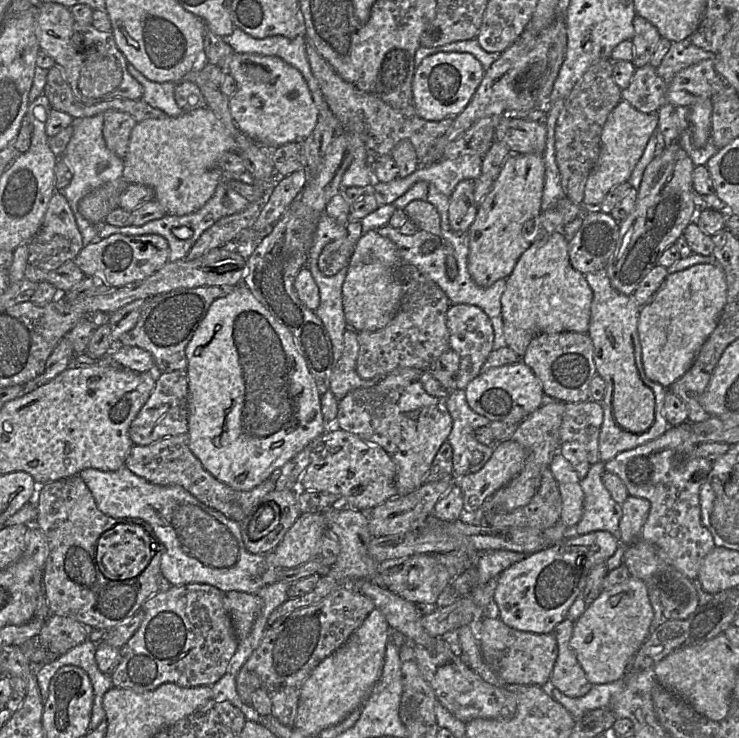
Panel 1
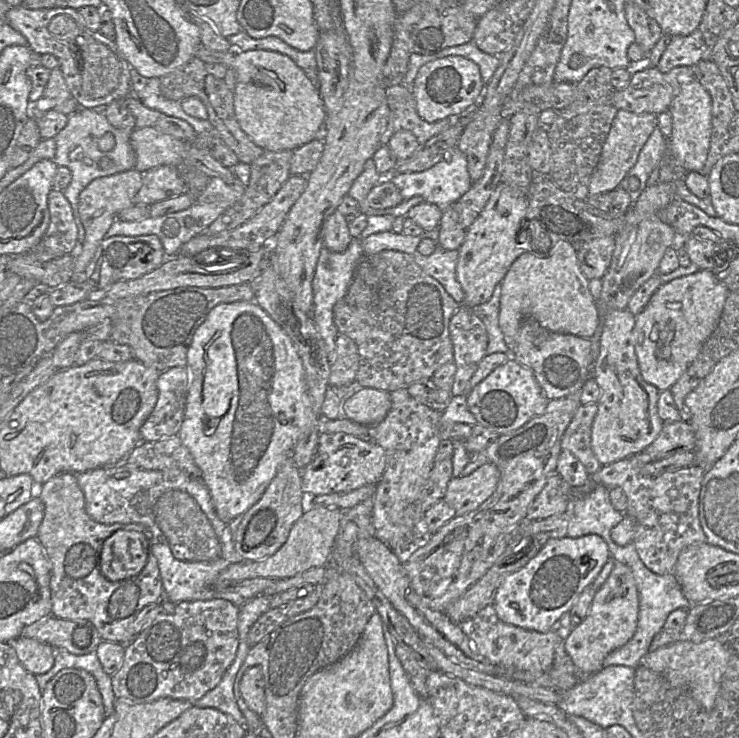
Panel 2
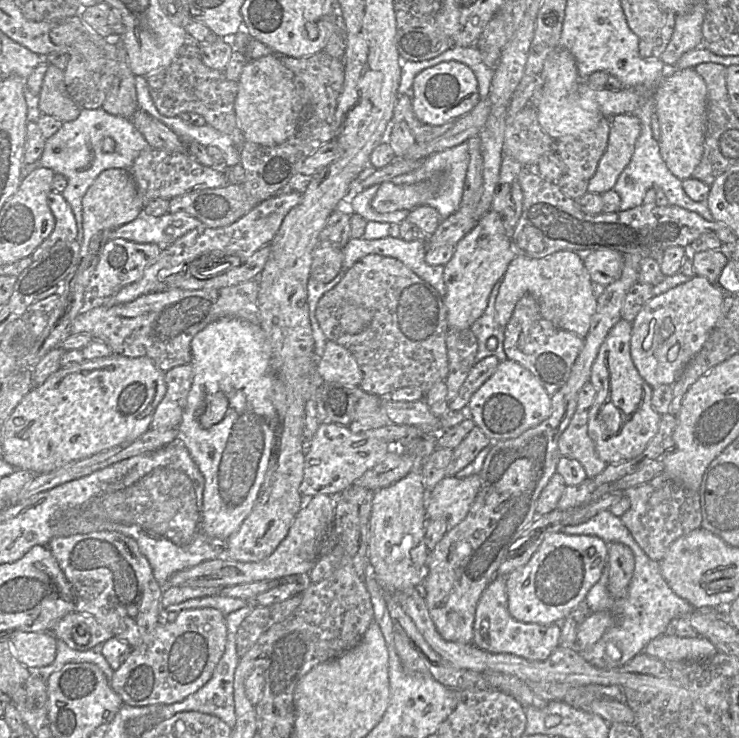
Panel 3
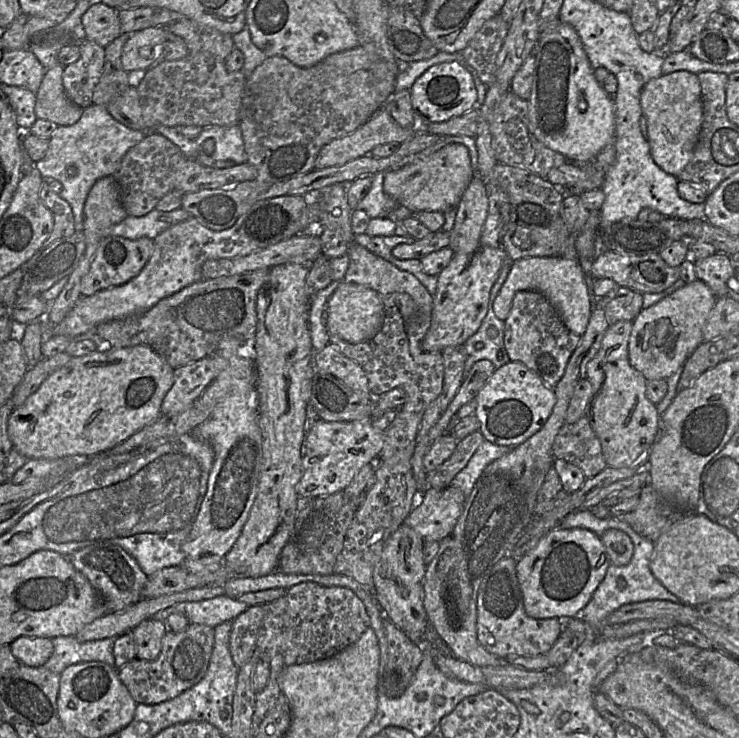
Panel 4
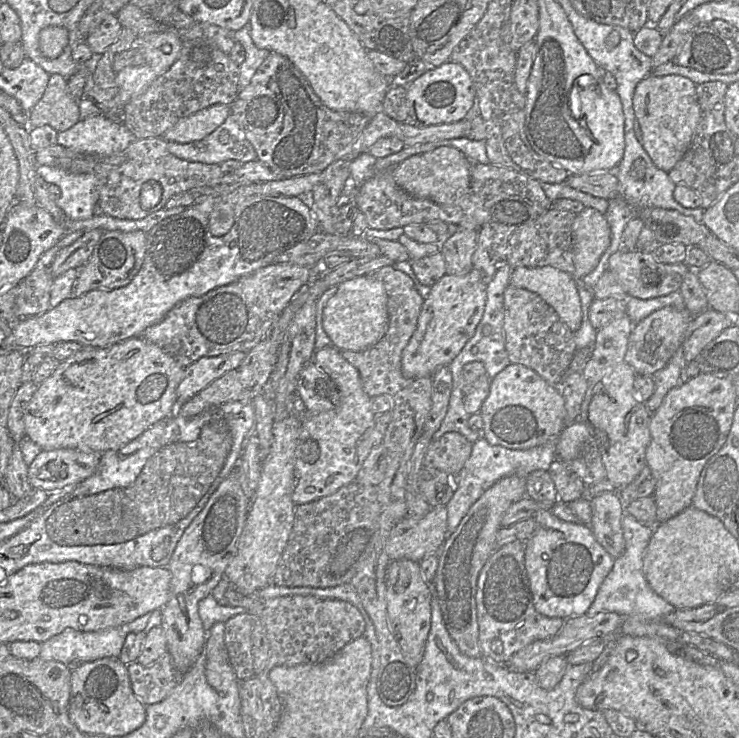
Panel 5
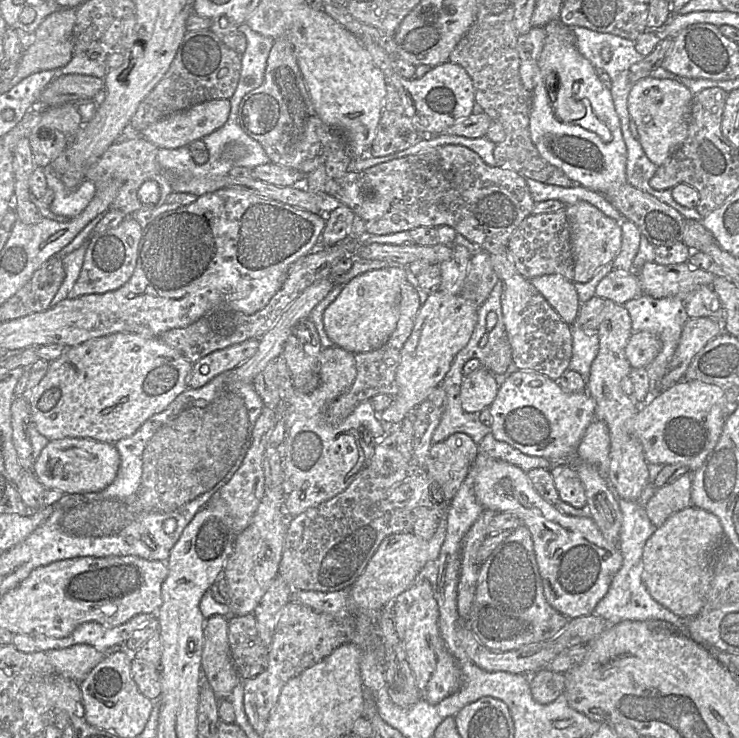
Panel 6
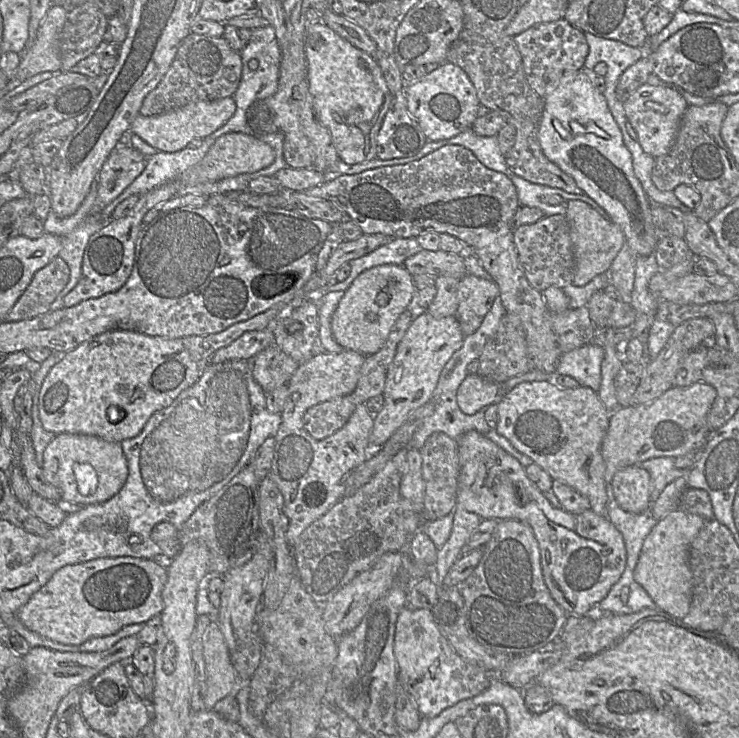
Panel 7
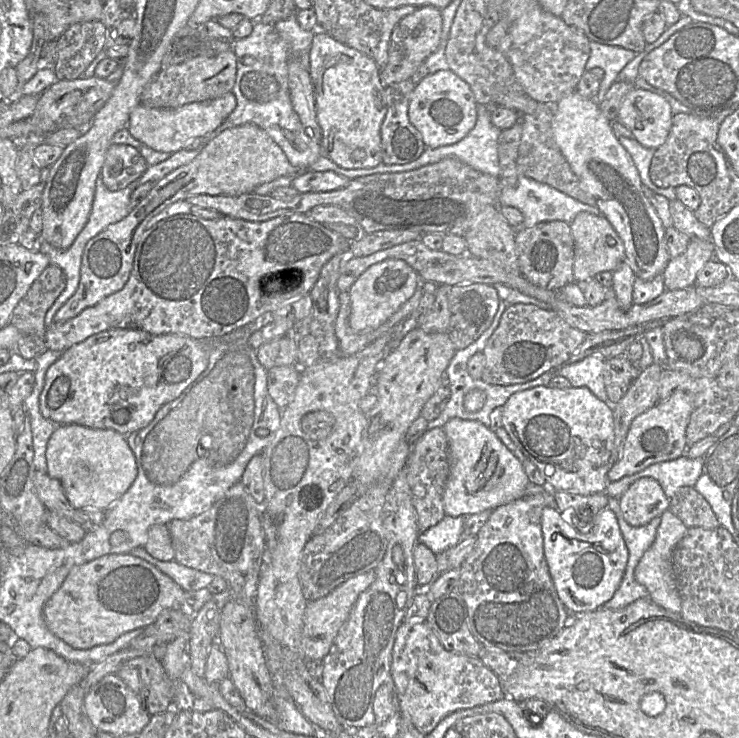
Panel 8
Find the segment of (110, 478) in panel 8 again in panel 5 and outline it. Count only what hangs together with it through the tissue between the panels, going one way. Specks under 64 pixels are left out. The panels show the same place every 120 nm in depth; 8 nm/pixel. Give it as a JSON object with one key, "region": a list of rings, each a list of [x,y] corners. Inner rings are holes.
{"region":[[[70,448],[42,450],[28,465],[29,483],[49,493],[74,486],[96,471],[99,456]]]}

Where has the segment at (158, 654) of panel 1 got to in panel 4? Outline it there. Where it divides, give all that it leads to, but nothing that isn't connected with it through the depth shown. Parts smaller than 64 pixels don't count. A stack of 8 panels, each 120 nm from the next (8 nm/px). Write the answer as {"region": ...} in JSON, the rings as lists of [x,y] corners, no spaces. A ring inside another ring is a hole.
{"region":[[[190,623],[181,632],[167,630],[160,654],[155,660],[134,658],[117,670],[118,676],[137,704],[159,704],[175,698],[202,680],[209,667],[213,648],[214,628]]]}

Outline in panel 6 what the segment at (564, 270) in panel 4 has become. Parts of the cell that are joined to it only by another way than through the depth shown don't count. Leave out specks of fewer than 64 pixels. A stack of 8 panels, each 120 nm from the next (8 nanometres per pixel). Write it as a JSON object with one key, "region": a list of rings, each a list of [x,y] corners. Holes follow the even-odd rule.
{"region":[[[546,274],[534,277],[530,282],[565,323],[571,326],[575,322],[581,306],[575,281],[560,274]]]}

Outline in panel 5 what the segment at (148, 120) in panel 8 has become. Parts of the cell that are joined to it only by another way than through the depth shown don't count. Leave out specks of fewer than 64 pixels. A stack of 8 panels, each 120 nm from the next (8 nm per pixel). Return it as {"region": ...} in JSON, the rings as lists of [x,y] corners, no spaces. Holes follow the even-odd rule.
{"region":[[[214,104],[179,120],[162,136],[167,142],[195,143],[218,128],[231,114],[226,104]]]}

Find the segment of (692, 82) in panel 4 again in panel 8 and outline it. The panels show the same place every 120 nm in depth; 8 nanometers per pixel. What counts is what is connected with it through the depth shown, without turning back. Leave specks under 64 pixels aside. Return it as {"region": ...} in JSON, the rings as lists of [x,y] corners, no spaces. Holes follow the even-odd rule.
{"region":[[[633,88],[622,101],[617,120],[633,133],[642,146],[656,150],[666,141],[672,127],[673,116],[671,105],[663,96]]]}

